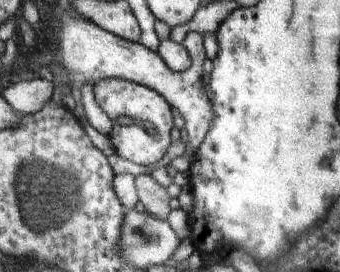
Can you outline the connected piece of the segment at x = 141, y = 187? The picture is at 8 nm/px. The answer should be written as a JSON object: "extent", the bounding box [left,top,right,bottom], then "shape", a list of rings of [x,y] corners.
{"extent":[135,174,171,220],"shape":[[[139,174],[135,177],[135,188],[145,211],[159,220],[166,220],[171,212],[166,187],[159,186],[150,174]]]}

